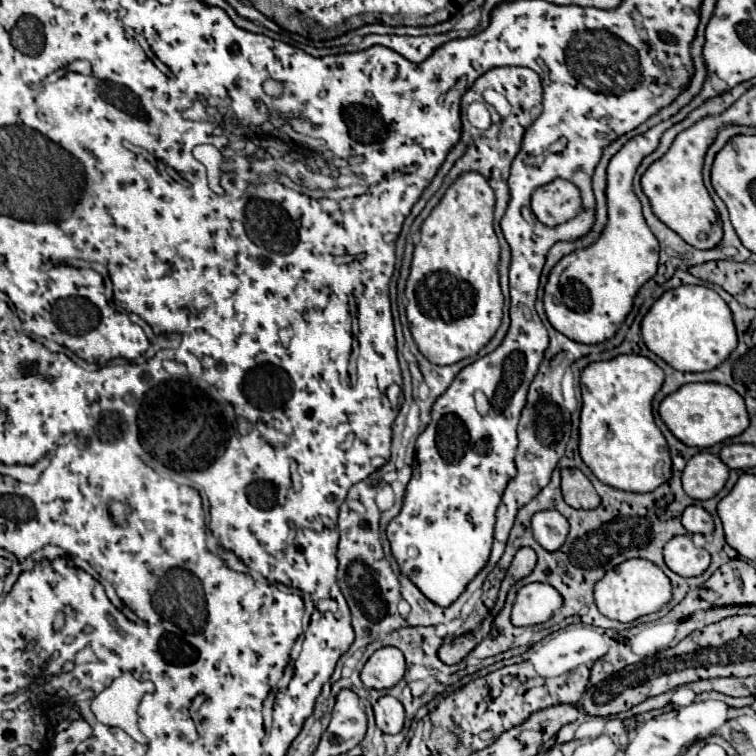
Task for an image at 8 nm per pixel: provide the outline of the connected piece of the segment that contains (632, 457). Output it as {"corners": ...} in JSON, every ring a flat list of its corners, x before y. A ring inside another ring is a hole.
{"corners":[[619,354,611,360,591,362,581,372,581,424,579,424,579,454,593,474,617,490,651,492,671,476,671,458,665,436,653,422,651,400,663,384,663,370,649,358,637,354]]}

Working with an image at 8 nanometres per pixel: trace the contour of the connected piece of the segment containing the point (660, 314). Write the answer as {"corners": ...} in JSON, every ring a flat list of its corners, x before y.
{"corners":[[687,284,667,290,655,300,643,316,641,338,651,352,681,372,713,370,737,346,731,310,725,300,713,288]]}

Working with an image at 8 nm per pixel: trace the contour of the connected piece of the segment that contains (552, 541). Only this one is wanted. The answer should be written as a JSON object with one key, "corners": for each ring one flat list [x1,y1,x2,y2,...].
{"corners":[[541,510,531,520,533,538,549,552,559,550,569,532,569,522,557,510]]}

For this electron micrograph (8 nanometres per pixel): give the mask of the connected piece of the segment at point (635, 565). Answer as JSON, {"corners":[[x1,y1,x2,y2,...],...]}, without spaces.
{"corners":[[631,558,607,570,607,574,595,584,595,604,599,612,611,620,633,622,639,616,657,612,671,600,671,582,665,572,649,560]]}

